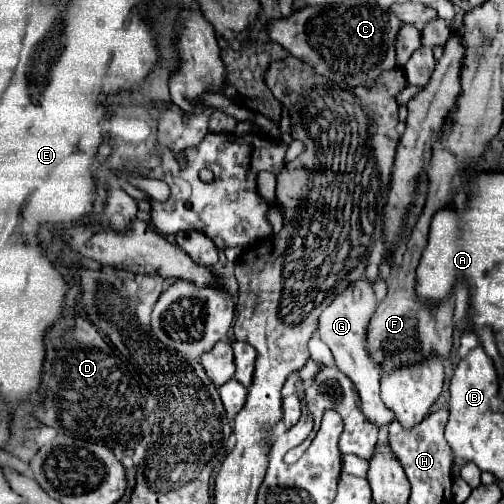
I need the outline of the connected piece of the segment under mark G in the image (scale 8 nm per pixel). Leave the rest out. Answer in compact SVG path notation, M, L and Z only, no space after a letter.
M360 279L358 283L350 285L344 293L340 293L332 301L332 305L328 305L322 311L318 333L320 333L320 339L334 353L336 367L354 381L354 385L360 393L360 399L362 399L364 417L372 425L382 427L382 425L388 425L388 423L394 421L394 413L386 411L384 403L380 401L380 371L378 371L378 367L374 367L374 363L370 363L370 357L366 355L366 347L364 347L364 343L366 343L366 323L370 321L370 315L374 313L374 309L376 309L376 297L374 297L374 291L372 291L372 283L368 283L366 279Z

